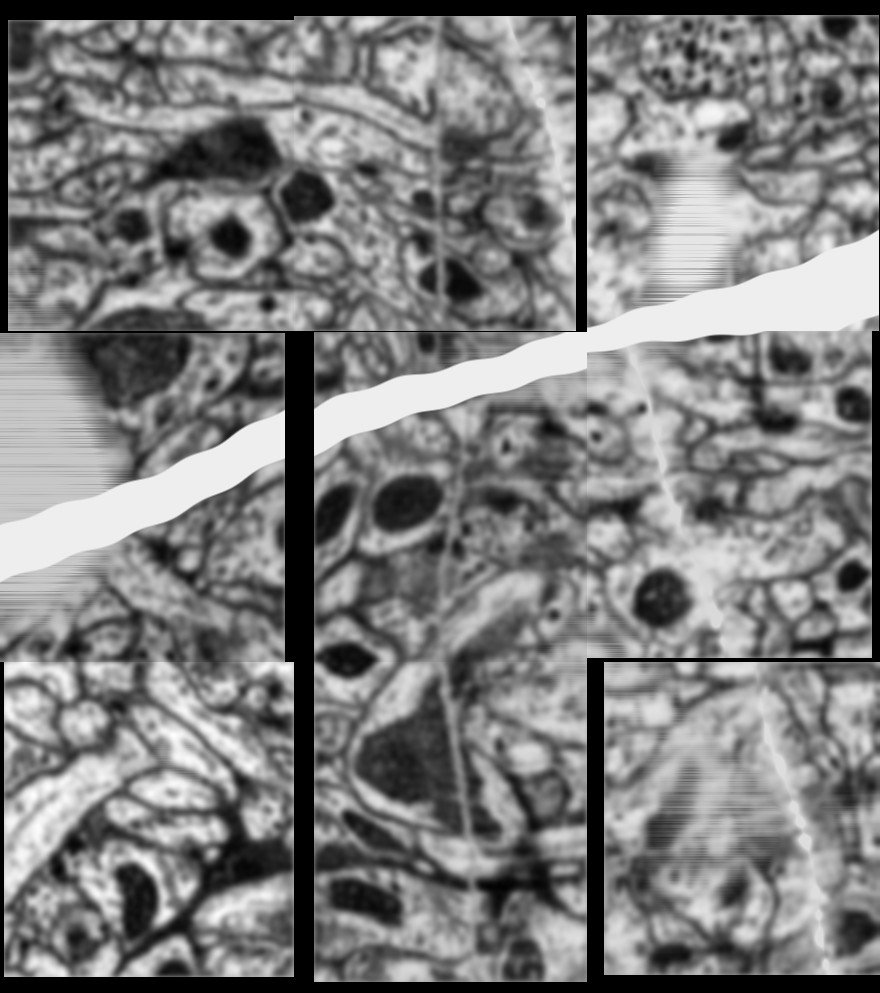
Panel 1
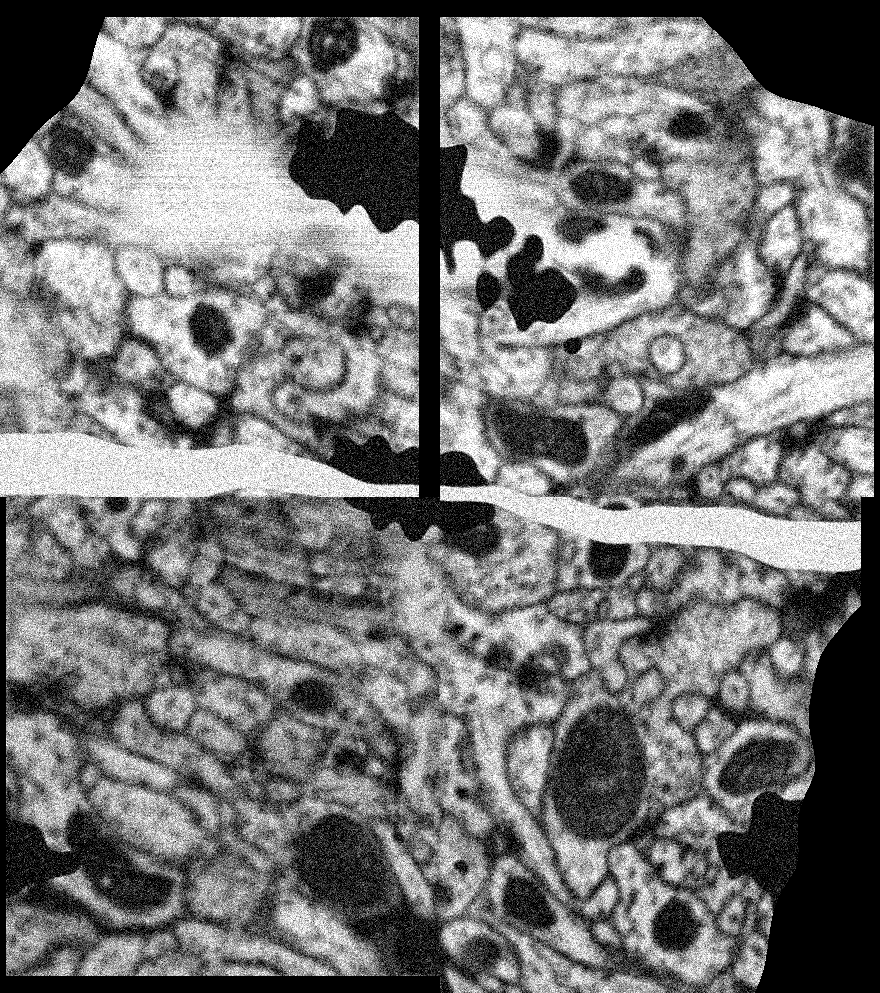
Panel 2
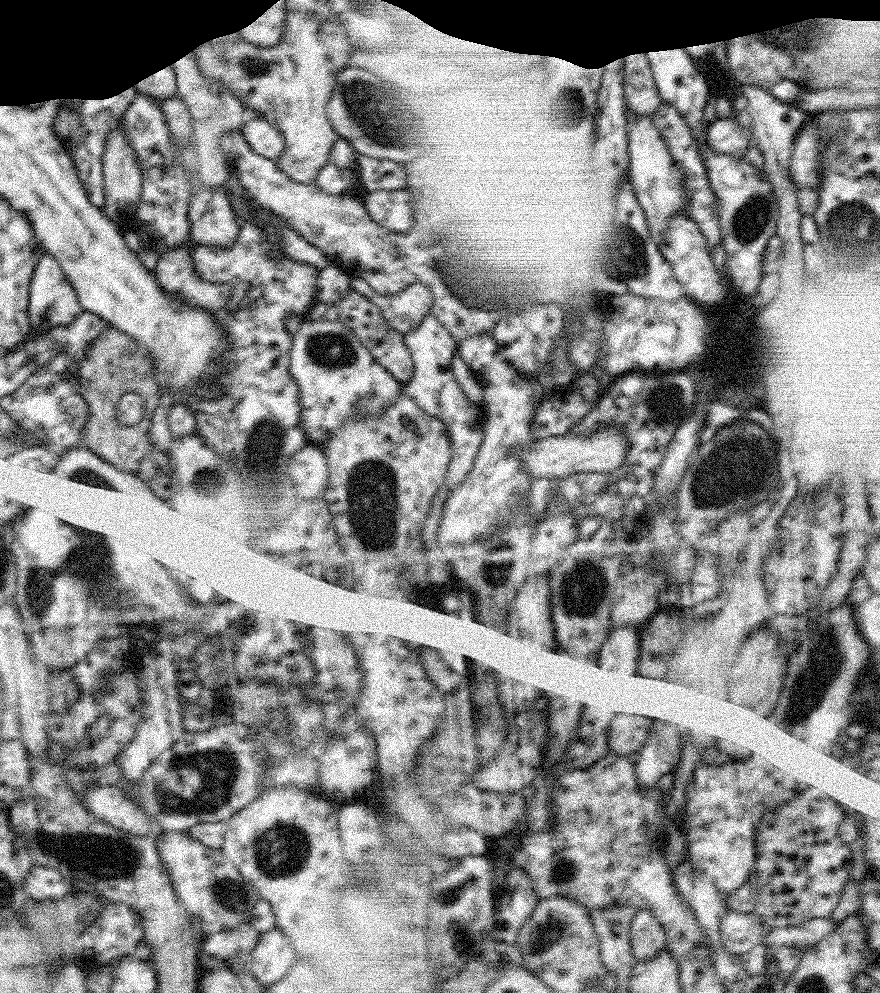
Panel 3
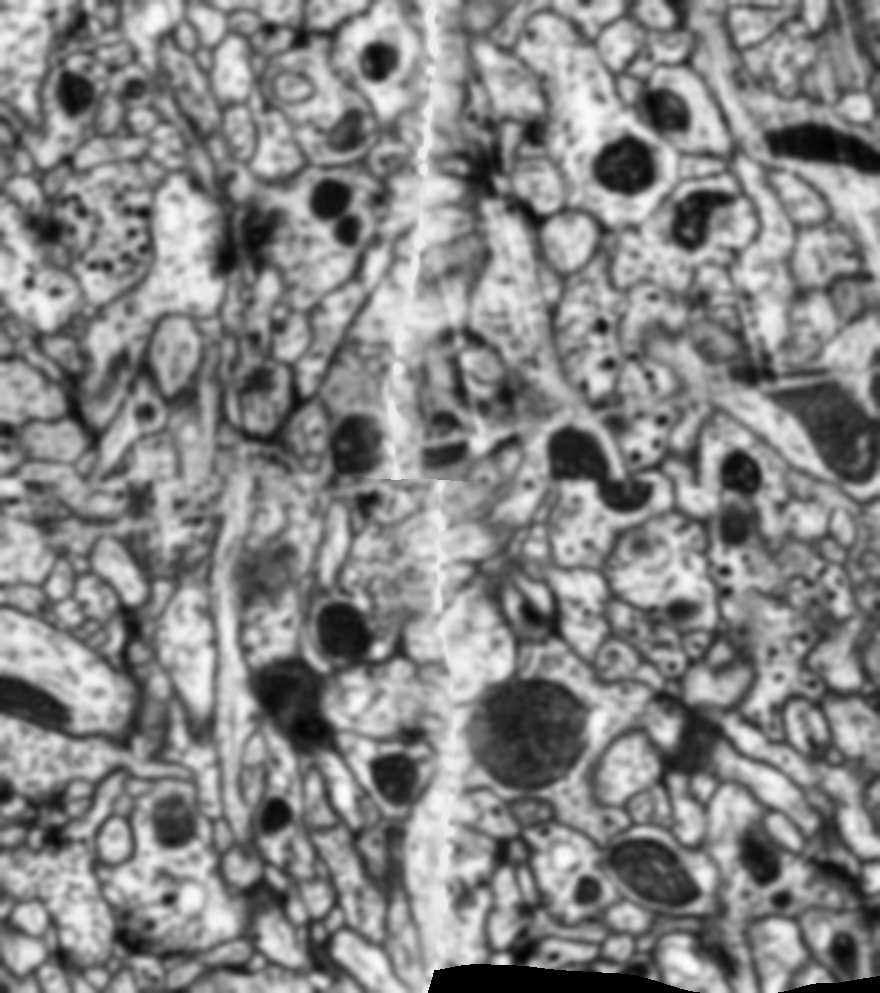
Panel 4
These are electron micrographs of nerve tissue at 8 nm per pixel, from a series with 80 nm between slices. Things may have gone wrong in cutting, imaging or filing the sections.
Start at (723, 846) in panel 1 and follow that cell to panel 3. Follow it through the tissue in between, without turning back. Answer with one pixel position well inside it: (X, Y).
(41, 885)

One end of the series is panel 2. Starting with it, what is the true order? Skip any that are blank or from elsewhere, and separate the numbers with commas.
2, 3, 4, 1

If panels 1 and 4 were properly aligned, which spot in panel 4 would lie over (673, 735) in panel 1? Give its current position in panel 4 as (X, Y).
(781, 164)

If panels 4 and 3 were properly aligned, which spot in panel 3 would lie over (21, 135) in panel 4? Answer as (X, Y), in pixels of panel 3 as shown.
(871, 958)

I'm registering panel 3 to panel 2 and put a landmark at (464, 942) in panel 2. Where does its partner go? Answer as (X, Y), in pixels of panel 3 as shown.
(709, 285)

